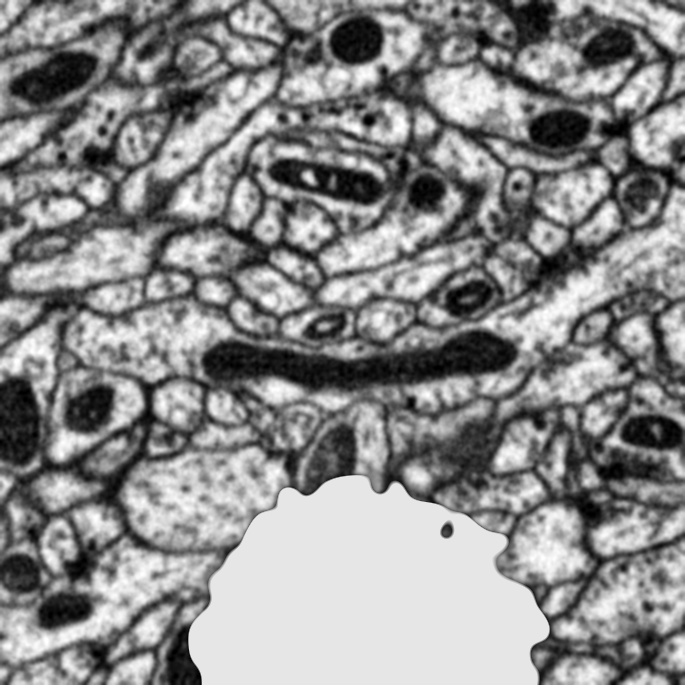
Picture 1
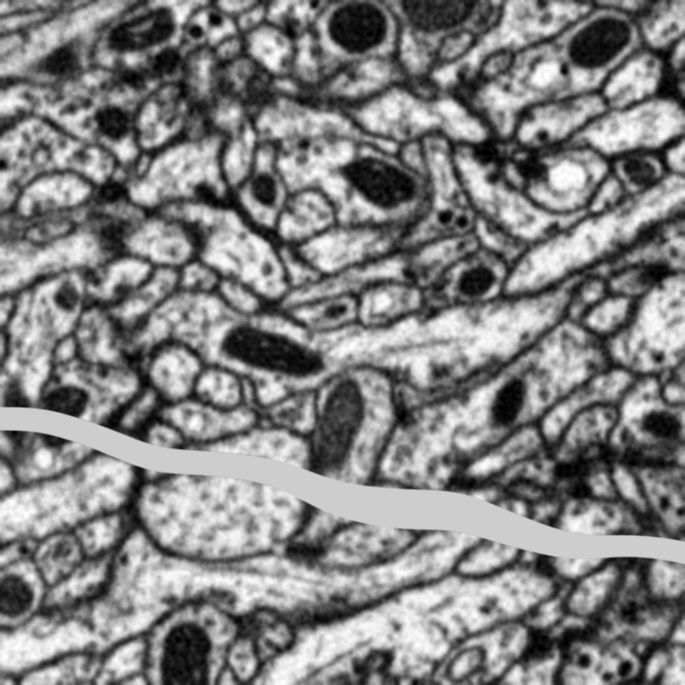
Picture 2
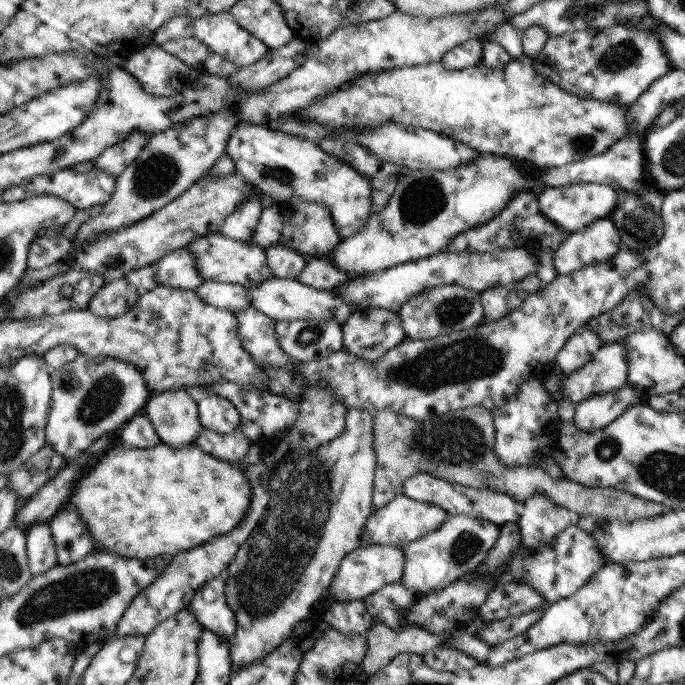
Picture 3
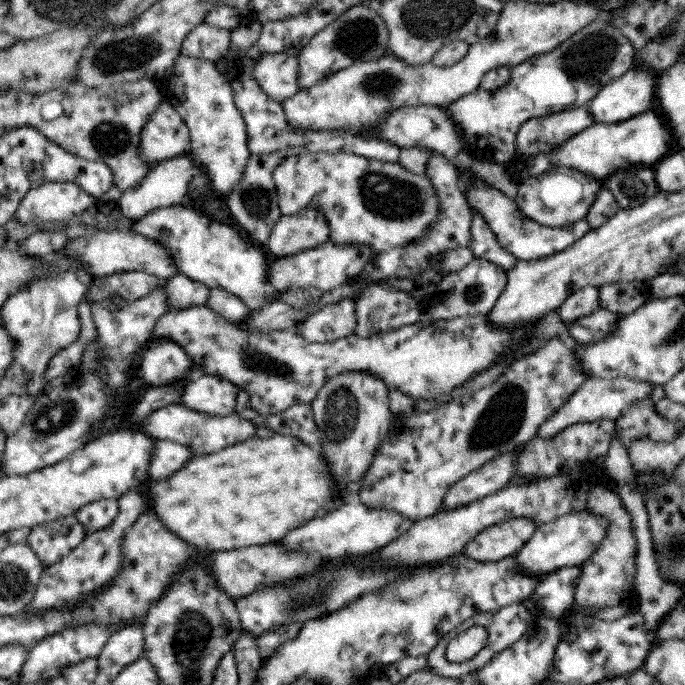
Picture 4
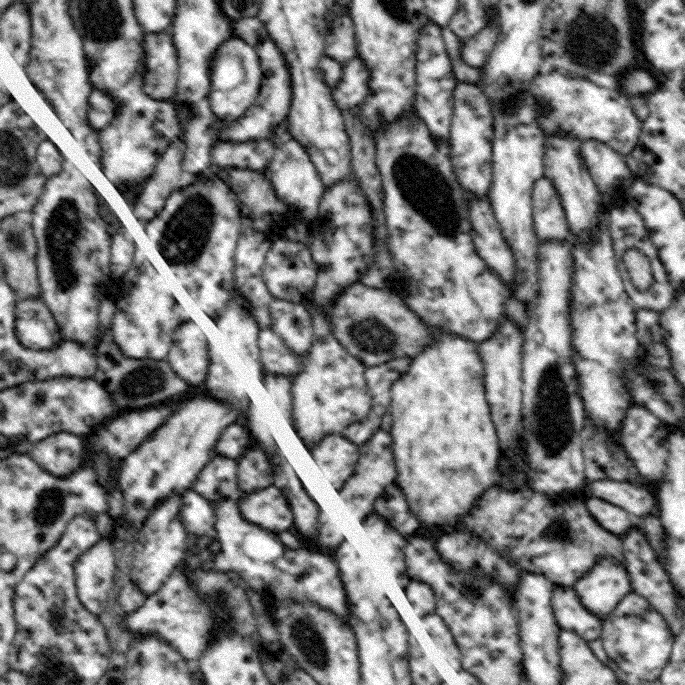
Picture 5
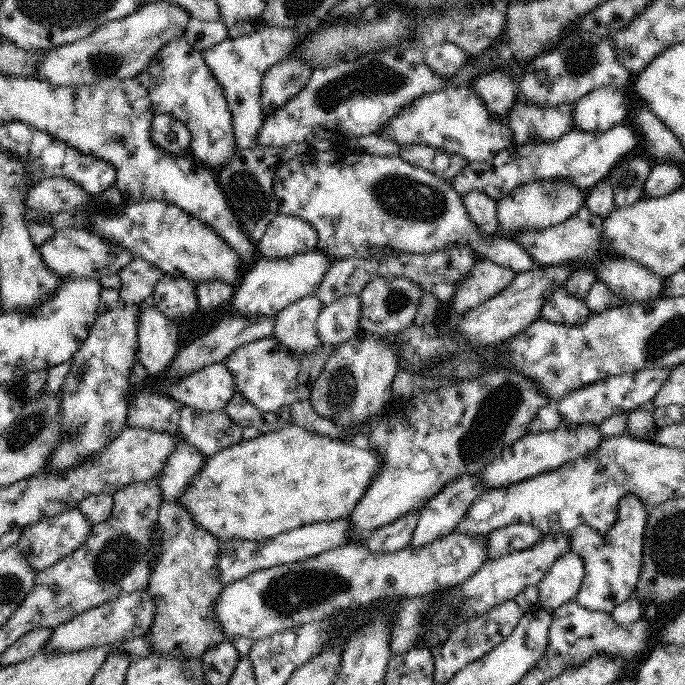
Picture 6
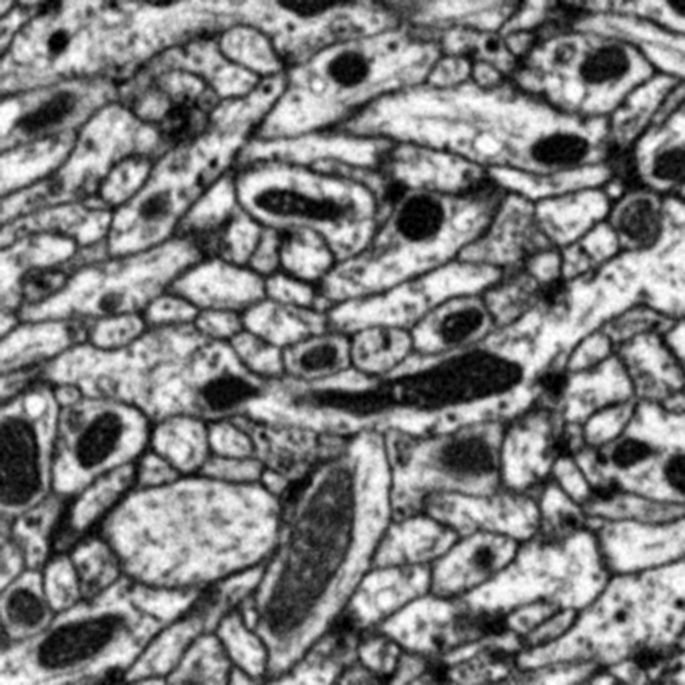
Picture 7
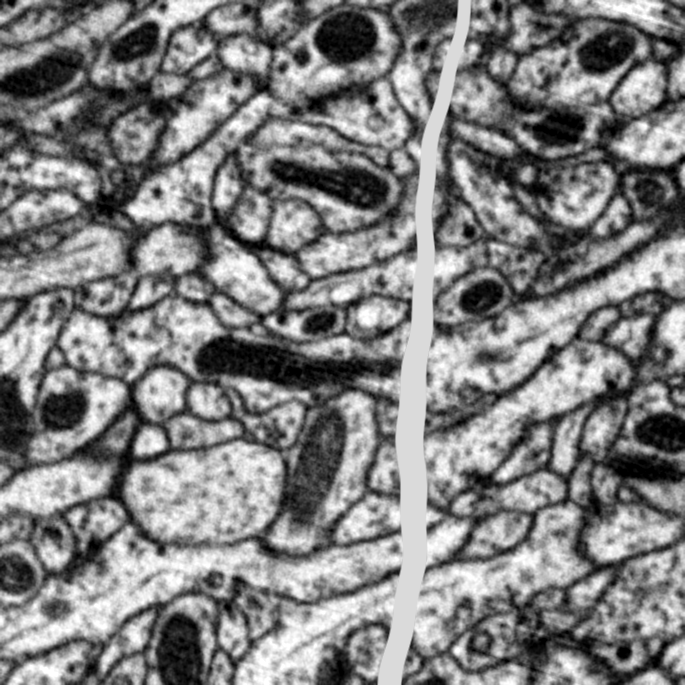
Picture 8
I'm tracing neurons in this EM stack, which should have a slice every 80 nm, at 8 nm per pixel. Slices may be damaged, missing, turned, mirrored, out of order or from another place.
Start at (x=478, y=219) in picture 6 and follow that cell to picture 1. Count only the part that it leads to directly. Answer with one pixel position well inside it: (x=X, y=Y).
(x=514, y=267)

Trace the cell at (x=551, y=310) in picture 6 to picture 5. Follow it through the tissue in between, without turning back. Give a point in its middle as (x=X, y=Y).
(x=356, y=83)

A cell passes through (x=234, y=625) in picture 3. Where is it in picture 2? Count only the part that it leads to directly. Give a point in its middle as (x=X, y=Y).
(x=244, y=659)

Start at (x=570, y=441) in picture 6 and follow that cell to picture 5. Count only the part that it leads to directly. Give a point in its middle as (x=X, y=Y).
(x=471, y=134)

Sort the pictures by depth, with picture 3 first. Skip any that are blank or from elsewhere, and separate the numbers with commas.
3, 7, 1, 8, 2, 4, 5, 6

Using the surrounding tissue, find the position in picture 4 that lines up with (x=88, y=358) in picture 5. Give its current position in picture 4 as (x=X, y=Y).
(x=263, y=139)

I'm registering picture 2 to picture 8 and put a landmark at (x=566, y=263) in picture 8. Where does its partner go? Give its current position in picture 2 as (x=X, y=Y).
(x=559, y=245)

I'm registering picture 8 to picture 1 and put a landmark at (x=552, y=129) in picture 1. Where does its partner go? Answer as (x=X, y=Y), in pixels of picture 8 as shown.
(x=559, y=129)

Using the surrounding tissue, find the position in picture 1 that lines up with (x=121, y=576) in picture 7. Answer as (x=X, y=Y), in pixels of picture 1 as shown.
(x=120, y=543)

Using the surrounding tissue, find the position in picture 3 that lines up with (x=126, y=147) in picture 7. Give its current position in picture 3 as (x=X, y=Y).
(x=131, y=112)

